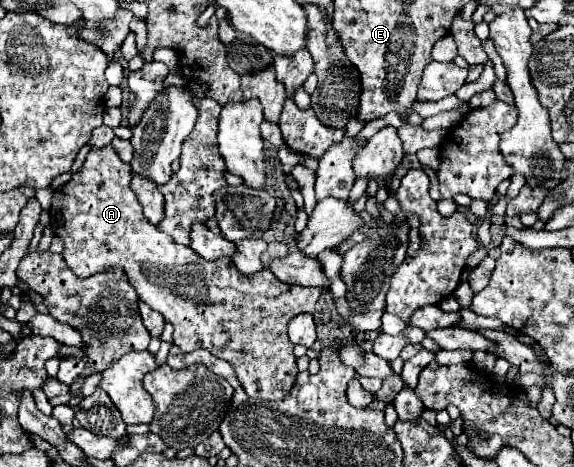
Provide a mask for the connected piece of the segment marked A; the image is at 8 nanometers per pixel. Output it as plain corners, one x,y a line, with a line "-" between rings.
108,144
104,150
90,150
80,172
55,190
50,228
64,242
62,256
70,270
88,278
120,266
140,300
174,326
174,344
182,352
206,348
228,360
252,398
286,398
298,374
294,344
286,332
288,322
302,312
314,314
322,290
280,282
266,268
246,278
232,266
230,258
212,262
200,258
192,248
176,244
144,218
130,180
130,164
122,162

